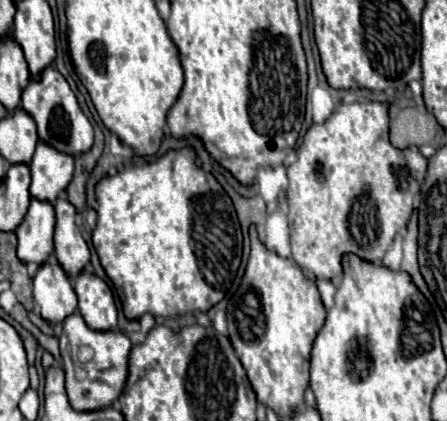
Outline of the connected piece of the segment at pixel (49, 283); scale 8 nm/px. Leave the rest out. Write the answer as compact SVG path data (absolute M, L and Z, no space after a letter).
M52 256L38 266L34 276L34 302L40 306L40 314L50 322L62 322L78 306L70 278L58 260Z

